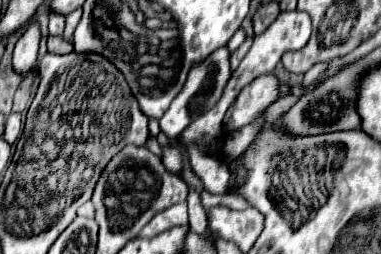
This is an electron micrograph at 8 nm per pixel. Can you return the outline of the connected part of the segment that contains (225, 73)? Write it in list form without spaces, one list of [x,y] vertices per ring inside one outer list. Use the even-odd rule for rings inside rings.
[[[222,46],[222,48],[214,50],[212,56],[208,56],[208,60],[204,60],[200,64],[194,64],[190,68],[184,88],[178,92],[178,96],[172,100],[170,108],[160,118],[160,128],[164,130],[164,134],[168,138],[178,138],[182,128],[186,128],[192,120],[200,118],[210,108],[214,108],[224,94],[224,88],[226,88],[228,80],[230,80],[230,52],[228,52],[226,46]]]

